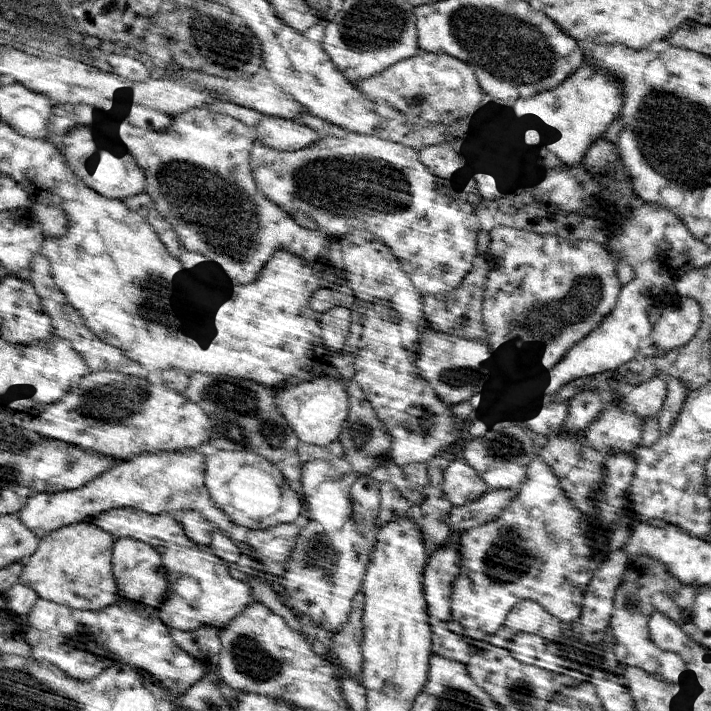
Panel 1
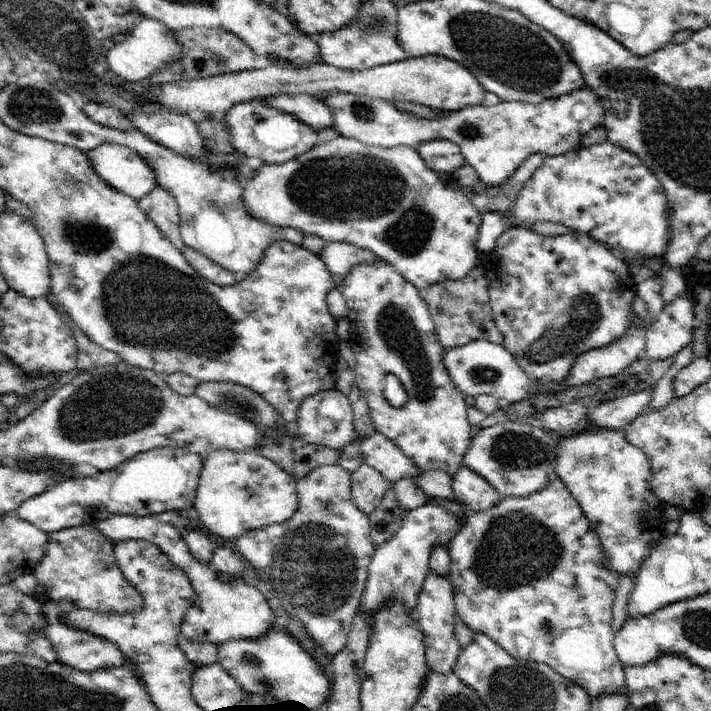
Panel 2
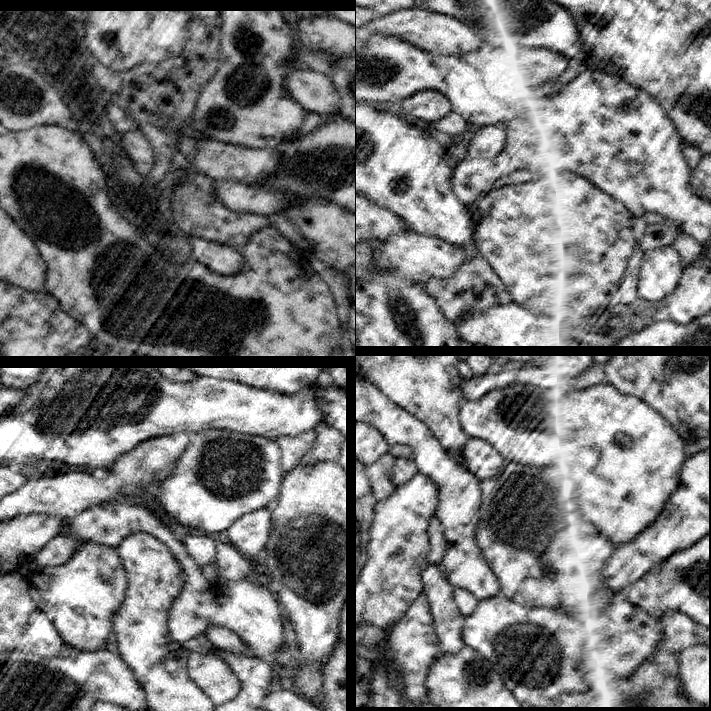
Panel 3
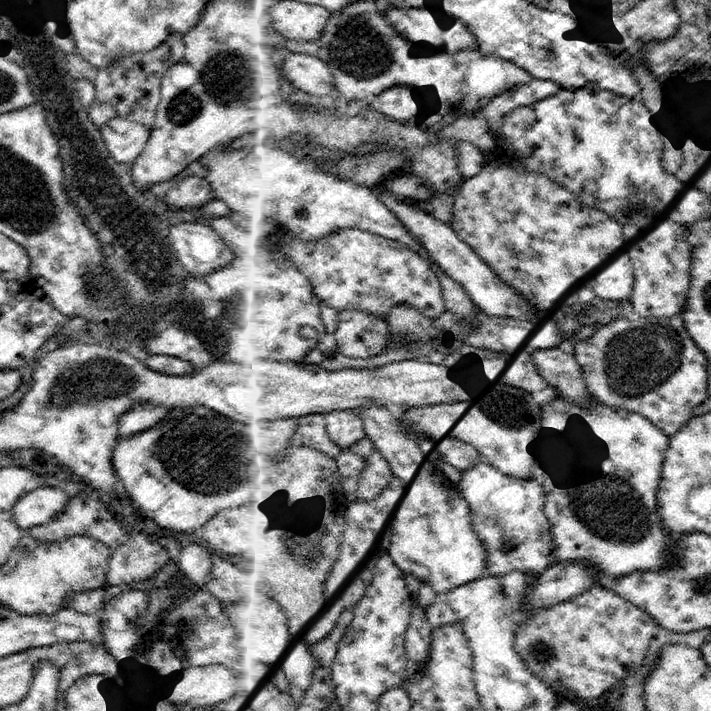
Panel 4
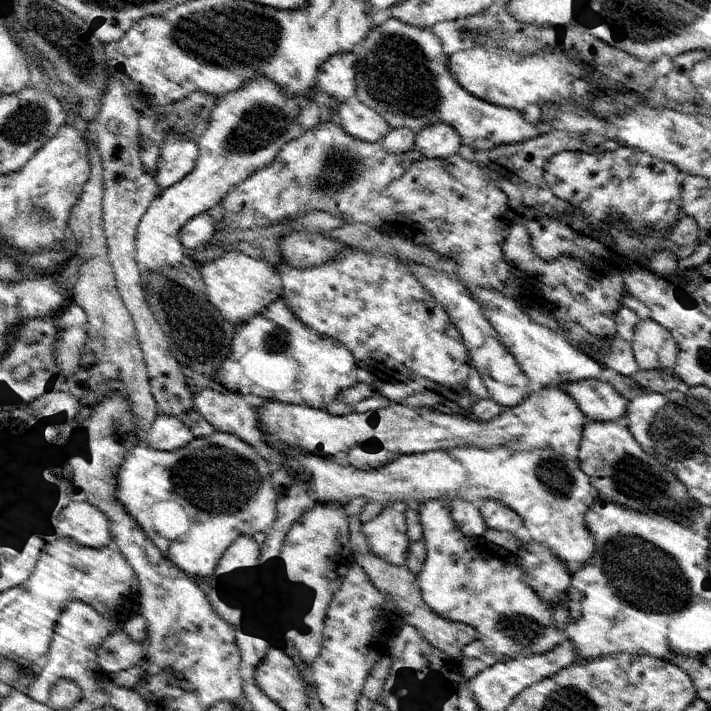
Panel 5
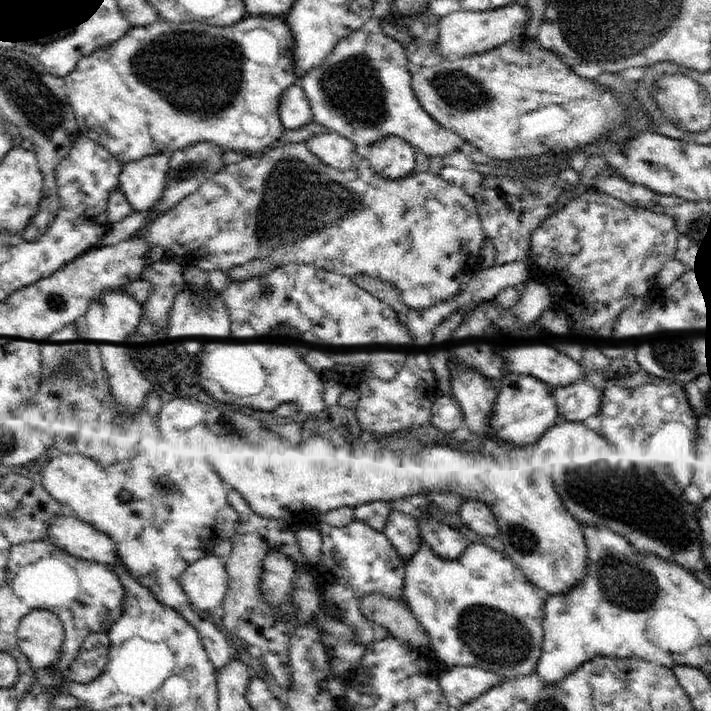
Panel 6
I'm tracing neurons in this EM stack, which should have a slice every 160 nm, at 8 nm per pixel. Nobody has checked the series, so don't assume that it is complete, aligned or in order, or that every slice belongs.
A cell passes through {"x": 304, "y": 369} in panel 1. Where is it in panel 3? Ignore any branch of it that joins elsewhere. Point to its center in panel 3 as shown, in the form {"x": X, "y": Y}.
{"x": 276, "y": 322}

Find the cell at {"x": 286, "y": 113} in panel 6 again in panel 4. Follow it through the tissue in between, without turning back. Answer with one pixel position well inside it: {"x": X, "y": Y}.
{"x": 294, "y": 20}

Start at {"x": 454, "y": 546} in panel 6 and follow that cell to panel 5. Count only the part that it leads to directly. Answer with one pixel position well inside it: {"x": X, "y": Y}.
{"x": 466, "y": 516}

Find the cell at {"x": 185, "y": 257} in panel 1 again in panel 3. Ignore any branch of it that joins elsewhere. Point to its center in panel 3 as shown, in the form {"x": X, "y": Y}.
{"x": 219, "y": 258}

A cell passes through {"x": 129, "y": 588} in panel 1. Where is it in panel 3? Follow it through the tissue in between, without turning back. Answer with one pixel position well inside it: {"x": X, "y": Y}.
{"x": 159, "y": 664}

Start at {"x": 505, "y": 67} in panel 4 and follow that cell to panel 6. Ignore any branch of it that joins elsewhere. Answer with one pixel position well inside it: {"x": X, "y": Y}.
{"x": 365, "y": 91}

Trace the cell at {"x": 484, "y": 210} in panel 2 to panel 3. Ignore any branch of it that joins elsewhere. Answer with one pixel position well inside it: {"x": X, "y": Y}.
{"x": 488, "y": 142}

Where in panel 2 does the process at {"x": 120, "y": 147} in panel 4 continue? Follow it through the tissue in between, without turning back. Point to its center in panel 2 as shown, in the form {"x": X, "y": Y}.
{"x": 121, "y": 167}

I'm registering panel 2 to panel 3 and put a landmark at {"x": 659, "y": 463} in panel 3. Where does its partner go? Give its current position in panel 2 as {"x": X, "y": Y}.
{"x": 662, "y": 522}

